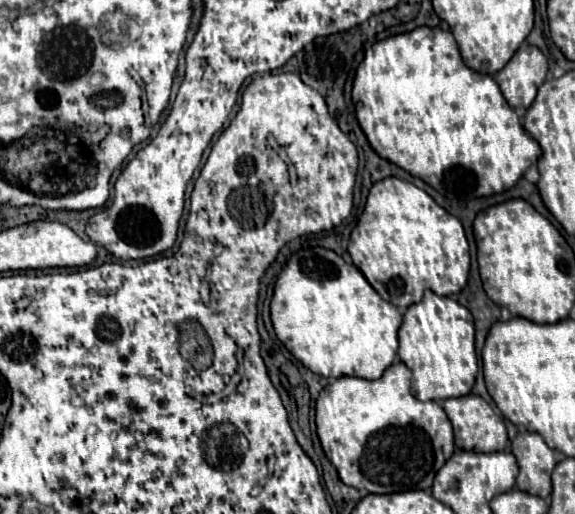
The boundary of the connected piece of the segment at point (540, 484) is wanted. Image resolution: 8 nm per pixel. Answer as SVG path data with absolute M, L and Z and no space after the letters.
M521 430L511 440L511 452L519 464L517 488L539 498L549 498L551 472L557 464L553 448L549 448L539 434Z

